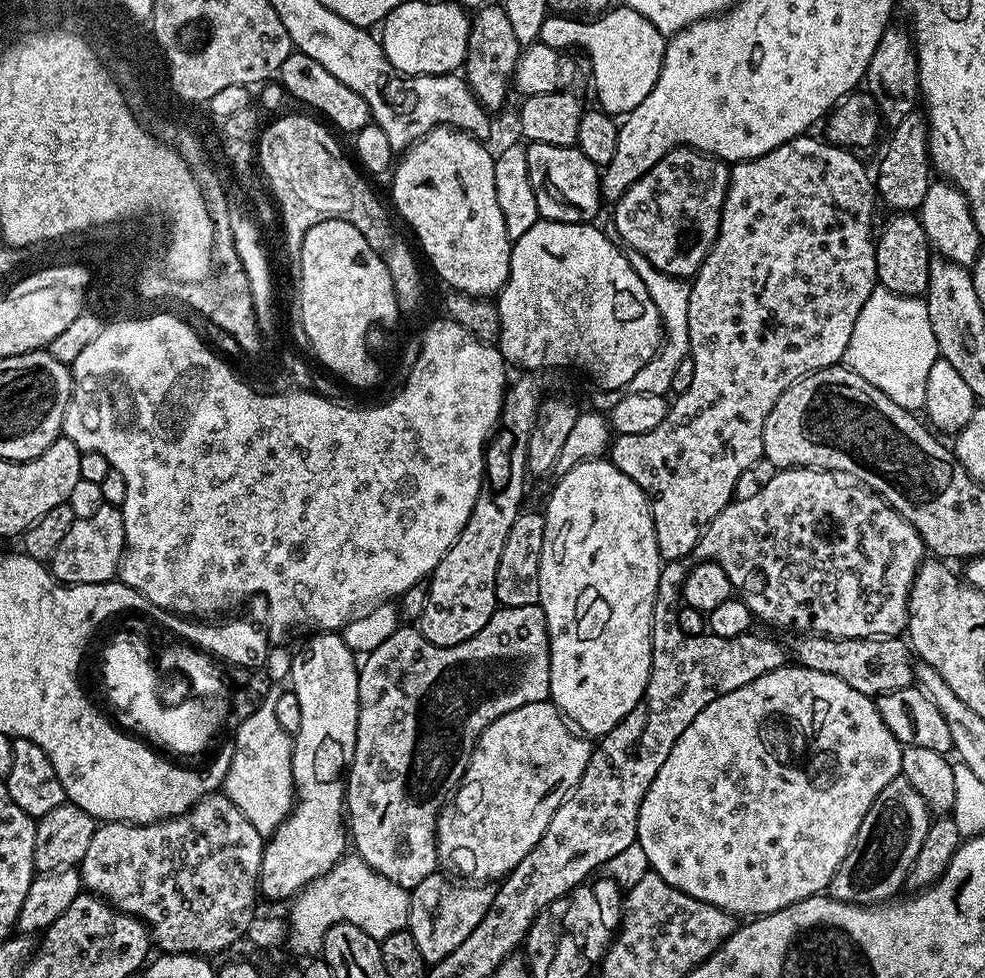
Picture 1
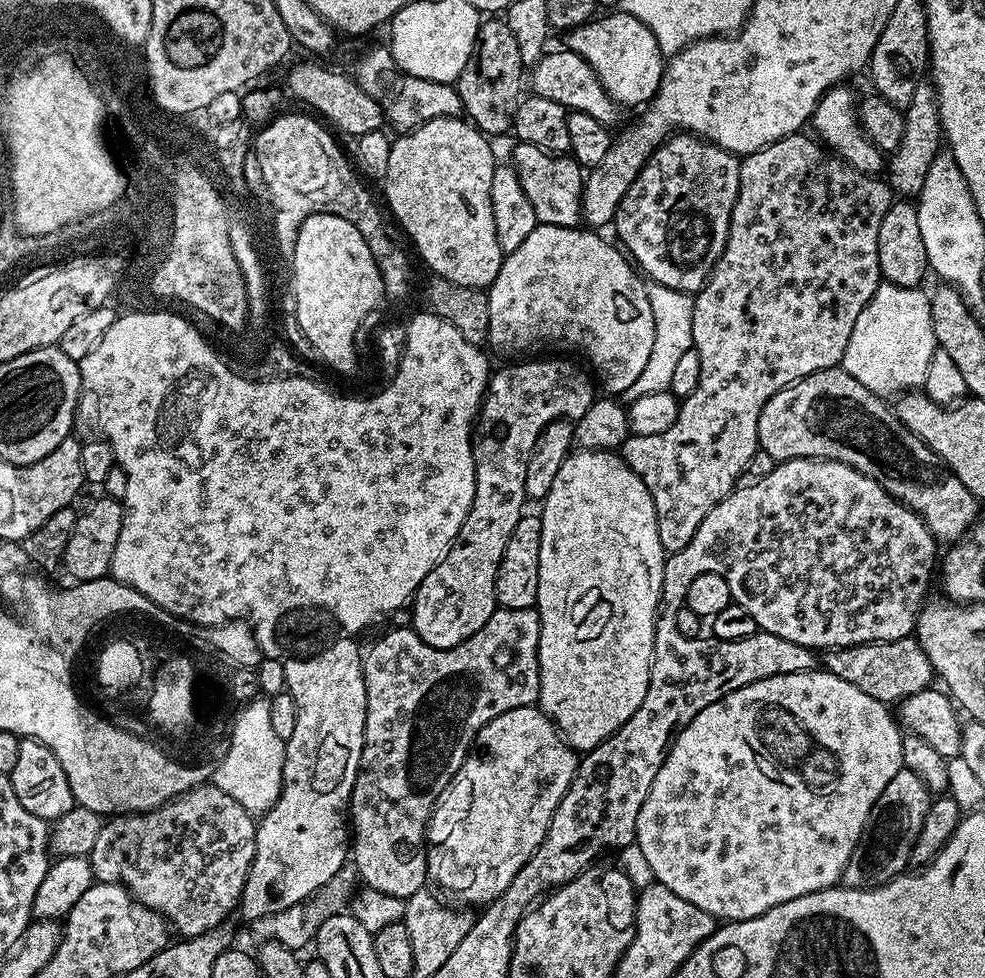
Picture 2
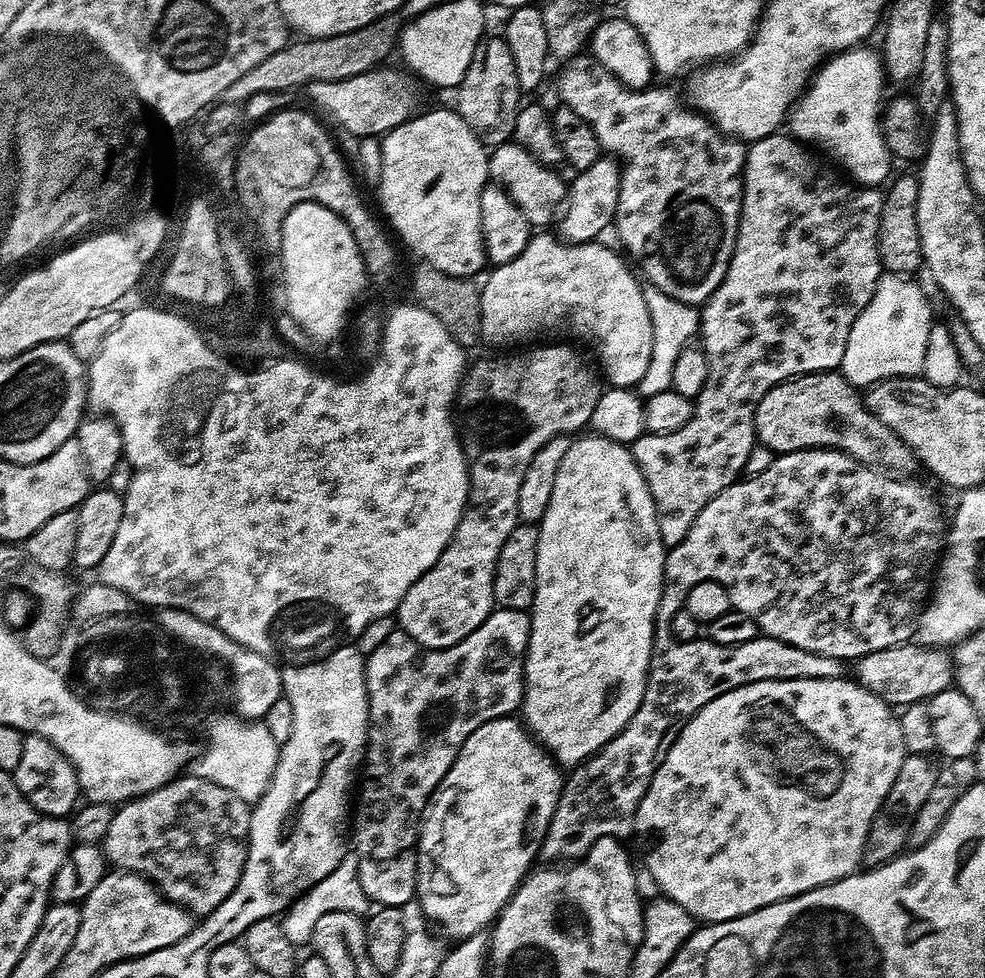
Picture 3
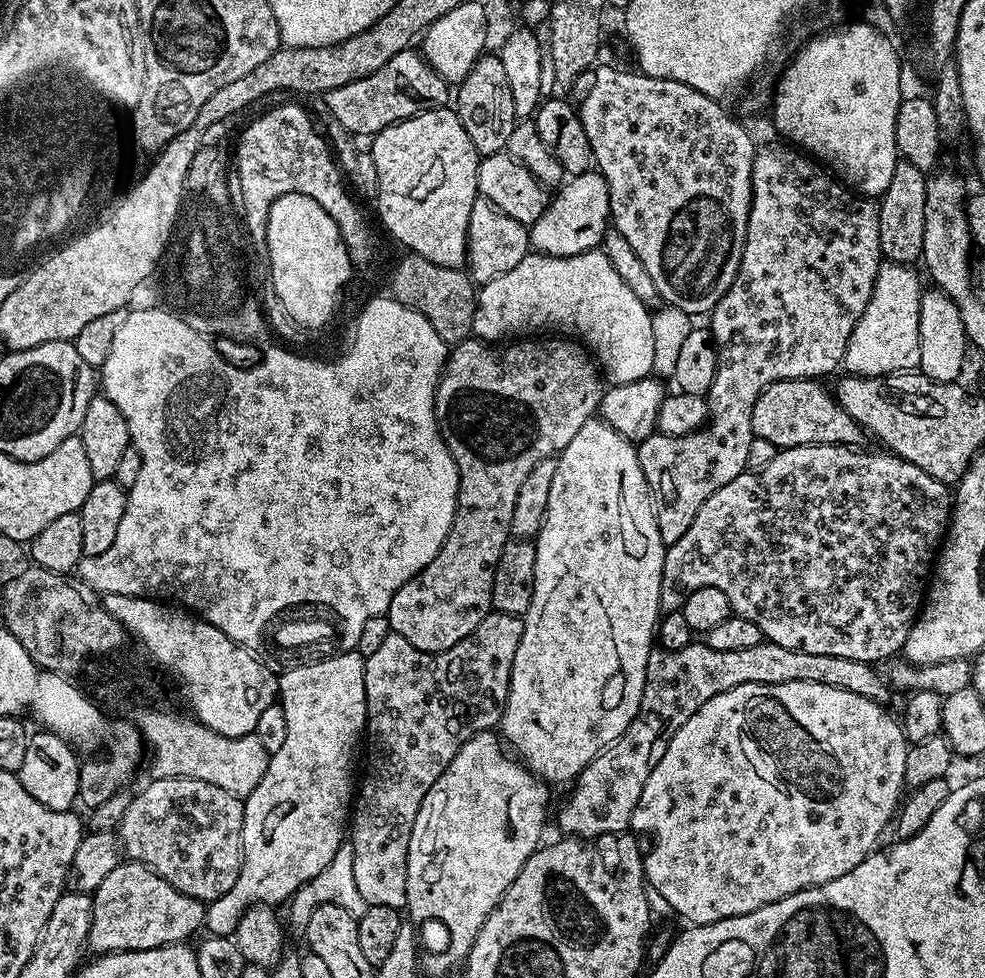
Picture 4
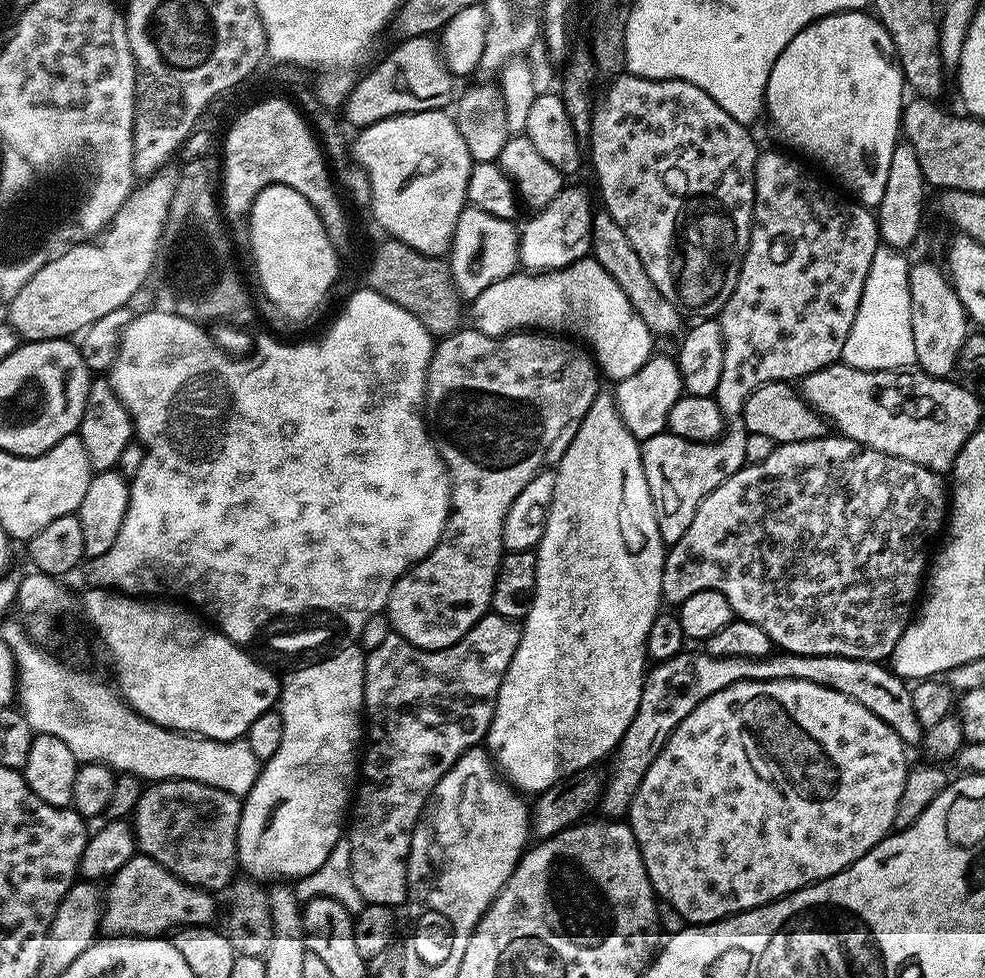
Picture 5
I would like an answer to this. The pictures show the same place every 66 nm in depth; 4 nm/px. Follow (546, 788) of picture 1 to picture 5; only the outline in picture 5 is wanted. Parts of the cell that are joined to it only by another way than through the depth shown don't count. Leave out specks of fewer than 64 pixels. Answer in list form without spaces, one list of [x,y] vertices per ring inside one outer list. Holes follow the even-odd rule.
[[[477,746],[469,748],[468,751],[461,754],[458,762],[446,770],[446,774],[436,783],[436,789],[432,791],[428,801],[426,814],[420,817],[416,823],[416,828],[412,832],[412,845],[408,851],[408,899],[407,903],[417,904],[421,908],[420,912],[424,914],[436,913],[444,920],[446,928],[456,928],[456,940],[452,940],[452,956],[460,956],[460,952],[466,954],[466,942],[472,937],[472,932],[478,926],[478,922],[486,914],[486,910],[494,902],[494,898],[502,890],[504,883],[512,877],[512,871],[516,869],[516,863],[524,855],[530,844],[530,804],[524,801],[525,797],[517,789],[513,788],[507,780],[501,778],[487,751],[483,747]]]

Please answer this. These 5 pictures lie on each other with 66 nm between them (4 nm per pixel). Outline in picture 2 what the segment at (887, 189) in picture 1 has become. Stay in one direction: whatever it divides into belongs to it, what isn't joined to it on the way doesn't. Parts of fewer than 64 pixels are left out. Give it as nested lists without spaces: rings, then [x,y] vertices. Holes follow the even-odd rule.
[[[924,79],[918,86],[918,90],[914,90],[914,99],[912,99],[908,108],[903,109],[903,113],[902,142],[898,142],[898,146],[887,157],[886,179],[893,193],[904,198],[916,198],[926,181],[926,174],[929,173],[930,164],[937,153],[942,150],[942,141],[944,139],[944,131],[940,125],[938,94],[931,79]]]

